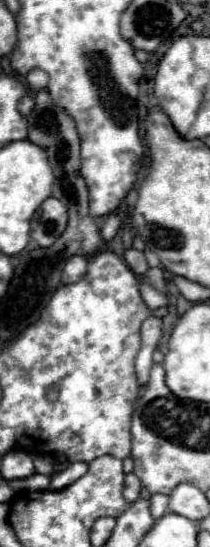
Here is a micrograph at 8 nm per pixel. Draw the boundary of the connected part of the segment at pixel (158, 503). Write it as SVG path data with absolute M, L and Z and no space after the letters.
M152 495L152 515L154 519L160 519L168 511L168 495Z

